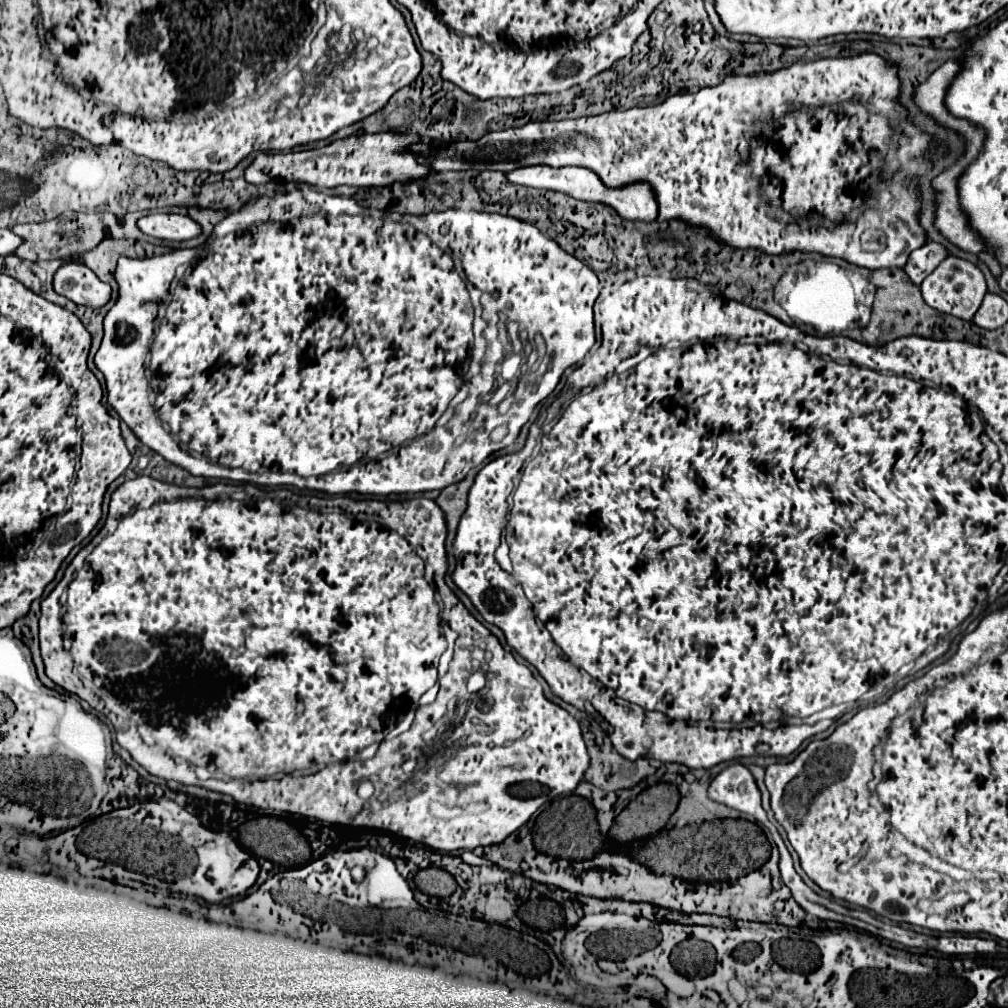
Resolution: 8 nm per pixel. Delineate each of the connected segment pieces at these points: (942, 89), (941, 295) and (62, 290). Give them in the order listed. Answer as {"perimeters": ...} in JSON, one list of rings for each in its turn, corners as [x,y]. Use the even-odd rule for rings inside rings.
{"perimeters":[[[[949,60],[945,62],[941,68],[937,68],[923,84],[919,84],[915,88],[915,102],[919,106],[919,110],[927,116],[931,116],[935,120],[935,124],[943,126],[943,128],[949,128],[949,130],[955,130],[959,136],[961,134],[967,134],[967,138],[971,136],[971,130],[975,126],[971,126],[969,122],[961,120],[961,118],[955,118],[955,116],[947,116],[945,114],[945,106],[943,106],[943,98],[945,98],[945,92],[947,92],[947,86],[949,82],[953,80],[953,76],[957,74],[959,66],[957,62]]],[[[949,256],[921,282],[921,292],[923,292],[923,300],[931,308],[935,308],[943,314],[951,314],[961,320],[973,320],[975,312],[979,310],[979,306],[987,294],[987,284],[985,284],[981,270],[975,264]]],[[[67,262],[53,276],[53,288],[67,300],[91,308],[101,308],[111,298],[109,284],[101,282],[85,264]]]]}

